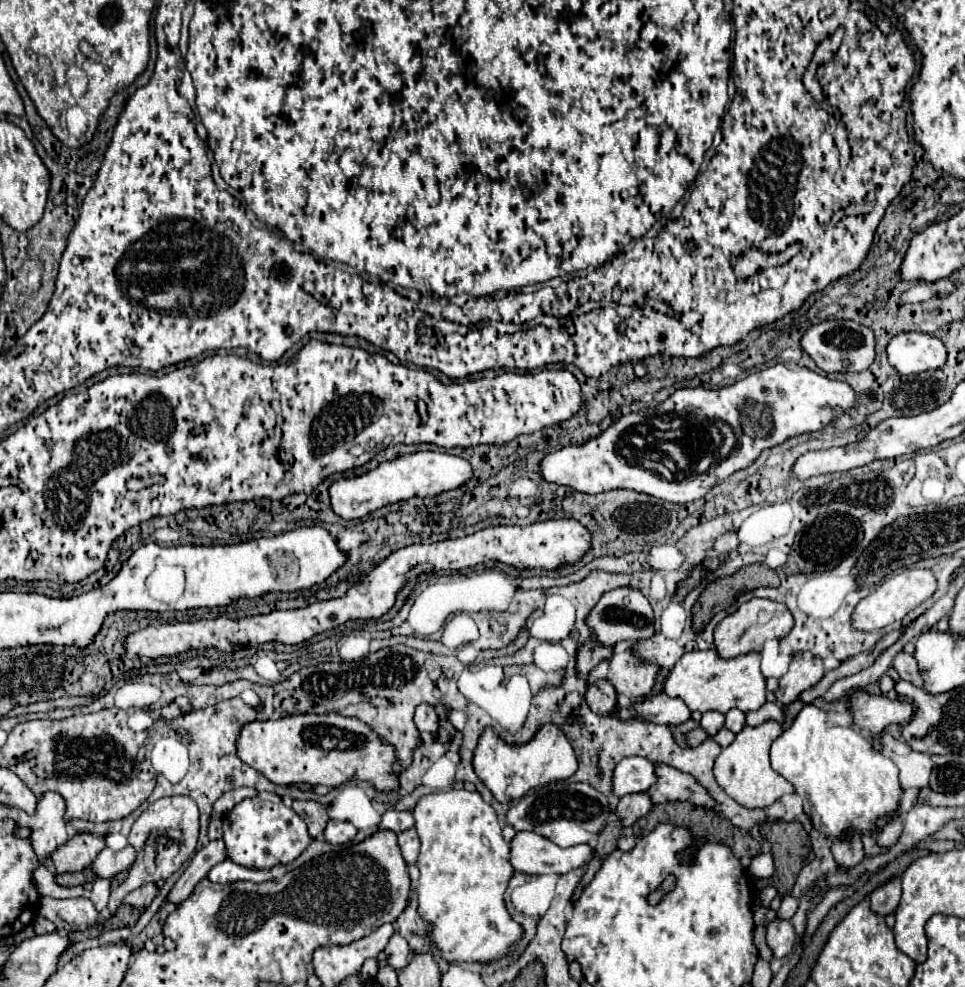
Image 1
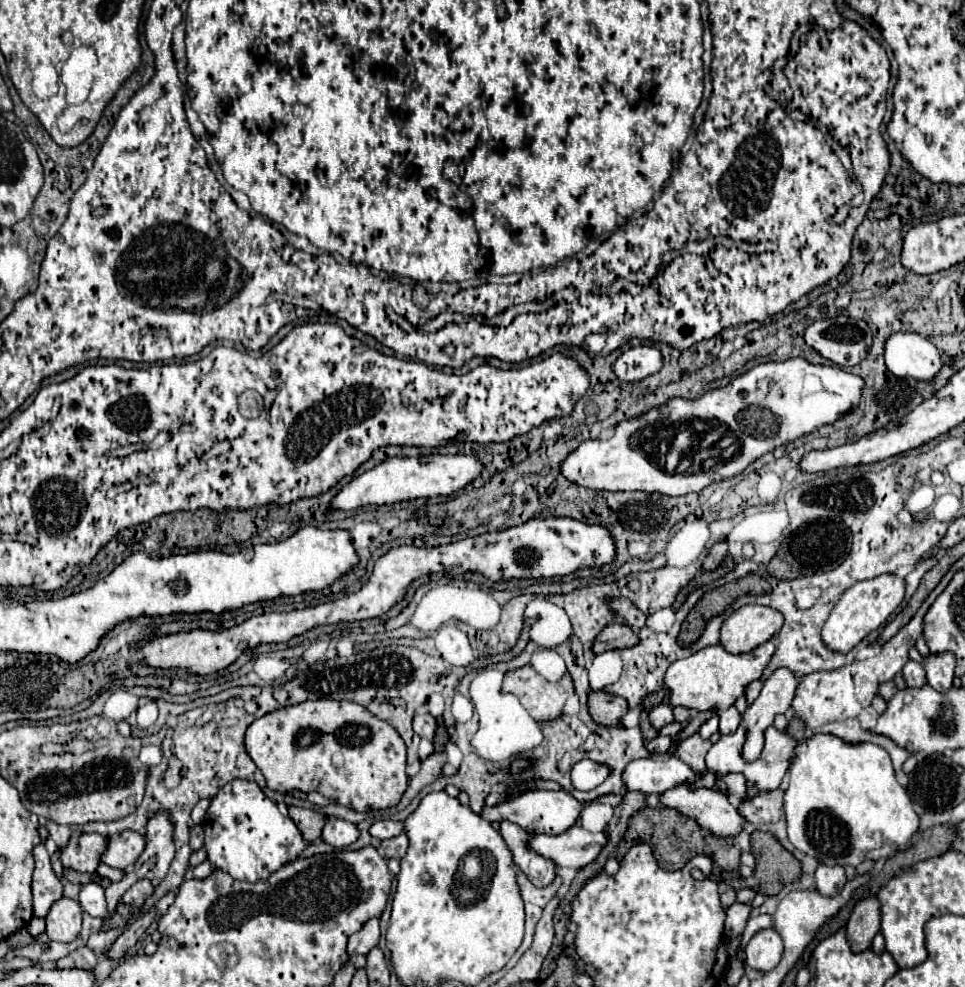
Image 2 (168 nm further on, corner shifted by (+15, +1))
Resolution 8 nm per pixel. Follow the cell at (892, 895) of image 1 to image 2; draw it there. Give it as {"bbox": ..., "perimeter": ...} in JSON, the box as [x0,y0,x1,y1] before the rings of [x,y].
{"bbox":[847,897,881,953],"perimeter":[[[875,897],[857,903],[847,923],[847,939],[853,953],[861,953],[871,947],[871,941],[879,931],[879,919],[881,905]]]}

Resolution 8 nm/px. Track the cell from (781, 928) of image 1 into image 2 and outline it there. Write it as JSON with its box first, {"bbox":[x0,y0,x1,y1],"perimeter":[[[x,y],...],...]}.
{"bbox":[747,929,783,971],"perimeter":[[[775,929],[757,931],[747,945],[747,965],[757,971],[771,971],[781,961],[783,941]]]}

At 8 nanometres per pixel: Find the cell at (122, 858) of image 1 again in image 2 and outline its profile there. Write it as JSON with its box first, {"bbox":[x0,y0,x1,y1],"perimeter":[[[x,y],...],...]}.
{"bbox":[103,831,145,869],"perimeter":[[[123,831],[117,837],[109,839],[109,851],[103,855],[103,863],[115,869],[129,869],[135,865],[139,855],[145,849],[145,837],[135,831]]]}

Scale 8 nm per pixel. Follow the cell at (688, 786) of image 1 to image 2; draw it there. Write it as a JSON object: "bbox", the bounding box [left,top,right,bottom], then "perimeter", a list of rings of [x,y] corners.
{"bbox":[661,785,745,839],"perimeter":[[[677,785],[661,795],[661,803],[695,819],[715,837],[733,839],[745,827],[745,817],[729,803],[727,795],[713,789],[691,789],[689,785]]]}

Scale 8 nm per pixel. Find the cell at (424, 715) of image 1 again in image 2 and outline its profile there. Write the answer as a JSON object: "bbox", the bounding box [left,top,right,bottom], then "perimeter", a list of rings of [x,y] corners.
{"bbox":[413,711,437,741],"perimeter":[[[417,711],[417,719],[413,719],[413,729],[415,729],[415,733],[419,737],[433,741],[433,735],[435,735],[435,729],[437,729],[437,721],[435,721],[435,717],[431,713]]]}

